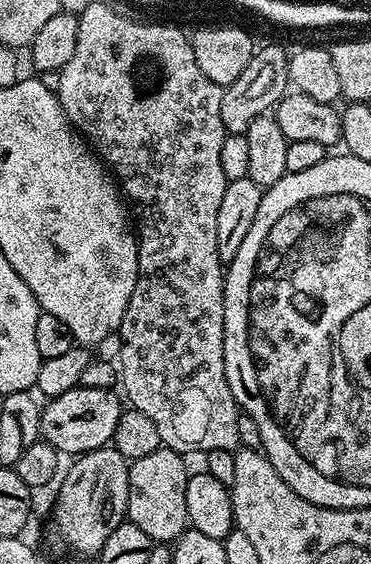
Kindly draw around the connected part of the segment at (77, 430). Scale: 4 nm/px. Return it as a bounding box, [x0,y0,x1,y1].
[42,385,124,457]

